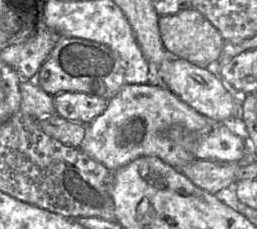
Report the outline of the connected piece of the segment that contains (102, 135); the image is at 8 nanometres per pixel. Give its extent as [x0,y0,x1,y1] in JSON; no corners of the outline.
[79,83,216,172]

